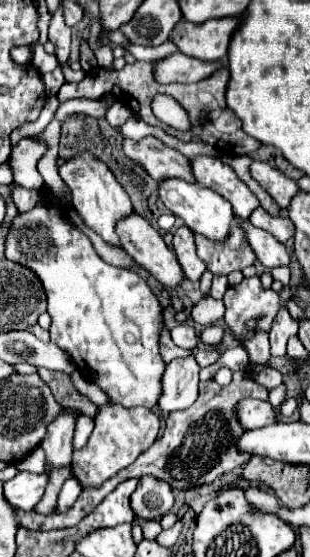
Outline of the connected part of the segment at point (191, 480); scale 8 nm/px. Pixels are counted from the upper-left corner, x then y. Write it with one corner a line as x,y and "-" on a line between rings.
235,372
229,386
219,386
215,380
207,380
199,384
199,398
185,410
171,412
165,424
165,438
157,438
155,444
143,452
131,466
123,468
123,472
117,472
103,488
87,488
81,492
73,508
65,514
53,512
49,516
41,516
37,512
17,512
21,518
21,526
35,528
35,530
53,530
53,528
69,528
79,524
87,514
95,510
95,506
117,488
123,480
129,478
141,478
143,474
149,474
153,478
159,478
167,482
175,490
189,490
203,484
209,484
217,480
223,474
229,474
231,470
247,464
249,454
237,450
239,436
245,434
245,428
241,420
237,418
237,406
245,398
259,398
267,400
267,390
253,378
249,372

